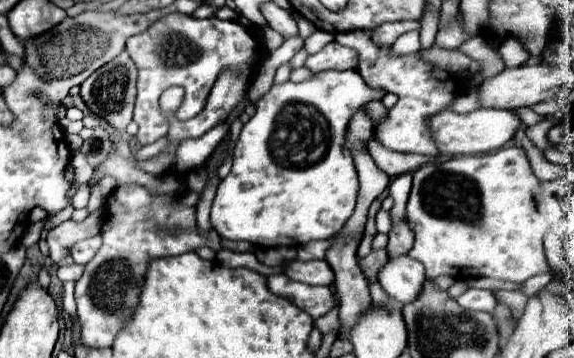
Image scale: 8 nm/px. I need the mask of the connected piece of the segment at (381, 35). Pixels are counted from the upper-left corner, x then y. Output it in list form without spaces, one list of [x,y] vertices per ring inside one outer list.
[[[388,22],[388,24],[382,24],[378,28],[372,30],[372,36],[374,36],[374,42],[380,42],[382,46],[390,46],[394,44],[394,40],[398,36],[402,36],[404,32],[408,30],[416,30],[418,26],[414,22]]]

